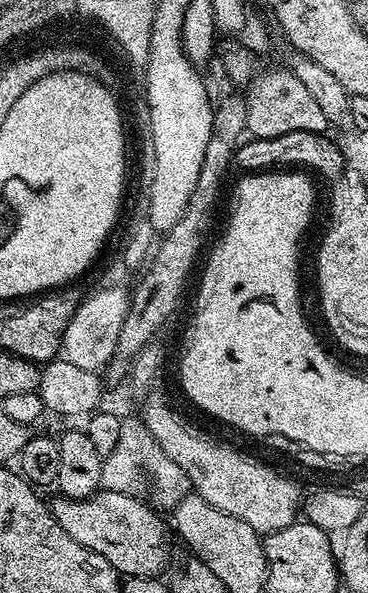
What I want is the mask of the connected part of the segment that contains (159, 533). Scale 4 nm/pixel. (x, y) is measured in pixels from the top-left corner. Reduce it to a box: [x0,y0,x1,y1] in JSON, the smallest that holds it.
[49,491,168,577]

